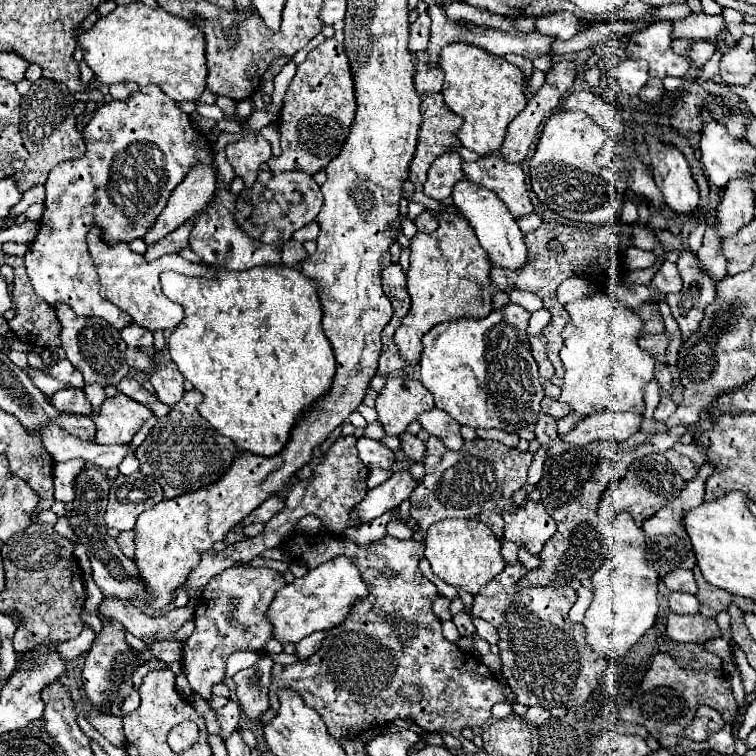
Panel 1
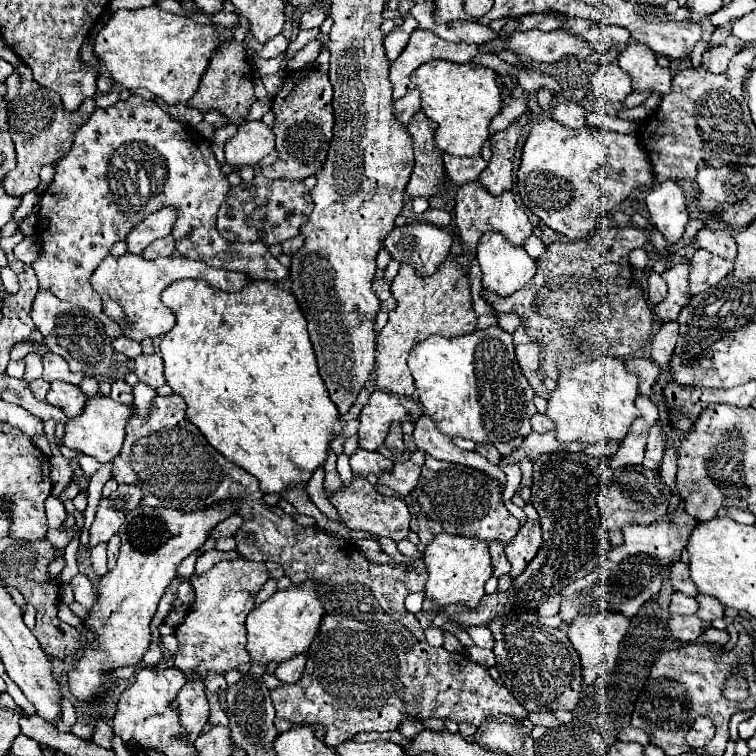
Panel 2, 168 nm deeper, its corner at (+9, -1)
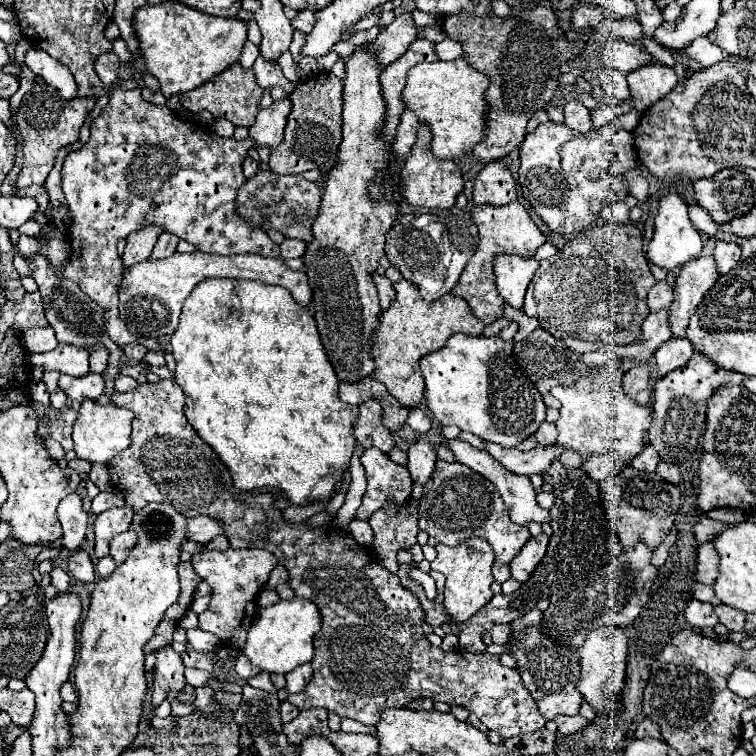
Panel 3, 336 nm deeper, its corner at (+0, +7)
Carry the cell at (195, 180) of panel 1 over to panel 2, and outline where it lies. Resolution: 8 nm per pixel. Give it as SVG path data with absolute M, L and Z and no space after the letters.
M171 205L161 207L159 211L151 213L143 223L139 223L139 227L135 227L129 235L127 235L127 251L129 253L137 253L141 255L143 249L153 243L155 239L161 239L165 235L171 233L175 219L177 219L179 211Z

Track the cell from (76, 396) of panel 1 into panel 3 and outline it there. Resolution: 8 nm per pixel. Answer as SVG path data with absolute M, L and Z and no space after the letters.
M88 373L84 377L72 377L62 375L58 381L58 387L72 399L72 401L84 401L84 399L98 399L104 391L104 379L100 373Z

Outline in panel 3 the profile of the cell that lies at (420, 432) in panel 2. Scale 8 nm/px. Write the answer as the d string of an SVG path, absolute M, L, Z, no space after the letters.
M440 435L440 439L450 445L450 449L454 451L458 463L468 465L472 471L476 471L476 473L480 473L482 477L486 477L486 479L498 489L504 505L506 505L508 511L510 511L510 519L512 519L516 525L524 525L524 527L526 527L530 521L536 521L538 525L550 523L550 511L548 511L548 509L542 509L542 507L538 505L538 501L536 501L536 491L534 491L534 487L532 487L532 483L530 483L528 477L520 477L520 475L512 475L510 471L504 471L504 467L500 467L500 463L496 463L486 451L474 449L472 445L464 443L464 441L460 441L460 439L448 441L448 439L444 439L442 435Z

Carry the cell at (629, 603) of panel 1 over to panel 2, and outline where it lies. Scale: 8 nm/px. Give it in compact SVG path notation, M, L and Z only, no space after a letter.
M615 611L615 613L589 613L589 615L579 613L567 625L567 637L581 657L581 665L583 665L581 673L583 673L585 685L591 685L597 677L601 677L613 669L617 655L619 655L619 645L621 645L623 637L627 635L629 625L631 625L631 619L619 611Z

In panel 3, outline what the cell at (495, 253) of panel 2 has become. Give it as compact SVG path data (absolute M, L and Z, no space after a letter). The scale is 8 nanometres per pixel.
M500 255L500 259L496 259L498 293L514 309L522 309L526 287L538 265L536 259L518 259L518 255Z

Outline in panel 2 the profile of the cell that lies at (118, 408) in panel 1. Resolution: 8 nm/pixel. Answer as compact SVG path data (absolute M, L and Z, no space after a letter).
M95 395L85 403L85 411L79 417L69 419L65 423L63 445L71 447L75 451L81 451L85 455L91 455L91 457L99 459L101 463L107 463L119 455L123 439L125 439L125 425L131 419L131 415L133 415L133 407L117 403L111 397Z

